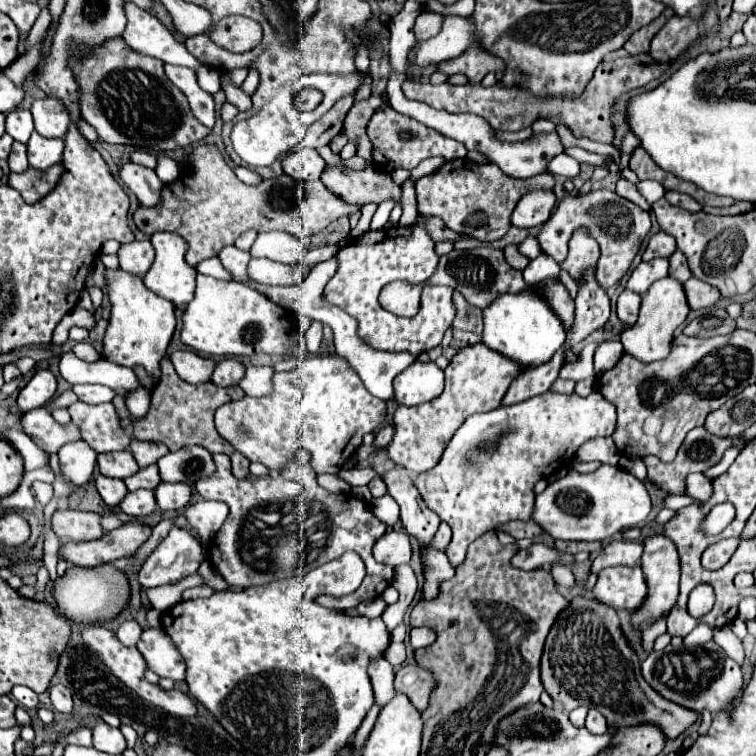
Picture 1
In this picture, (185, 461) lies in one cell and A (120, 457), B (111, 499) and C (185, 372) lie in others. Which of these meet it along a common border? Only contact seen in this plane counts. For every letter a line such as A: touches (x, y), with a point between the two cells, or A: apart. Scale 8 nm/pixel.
A: apart
B: apart
C: apart

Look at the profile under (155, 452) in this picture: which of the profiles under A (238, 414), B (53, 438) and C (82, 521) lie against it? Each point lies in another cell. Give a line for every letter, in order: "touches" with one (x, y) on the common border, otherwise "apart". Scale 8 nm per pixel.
A: apart
B: apart
C: apart

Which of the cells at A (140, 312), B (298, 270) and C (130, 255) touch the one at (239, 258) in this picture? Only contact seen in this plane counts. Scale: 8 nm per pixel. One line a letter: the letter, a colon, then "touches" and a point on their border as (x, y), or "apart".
A: apart
B: touches (247, 269)
C: apart

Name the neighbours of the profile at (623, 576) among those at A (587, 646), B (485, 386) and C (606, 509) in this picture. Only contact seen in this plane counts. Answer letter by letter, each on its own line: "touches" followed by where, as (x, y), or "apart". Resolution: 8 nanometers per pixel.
A: touches (603, 603)
B: apart
C: apart

